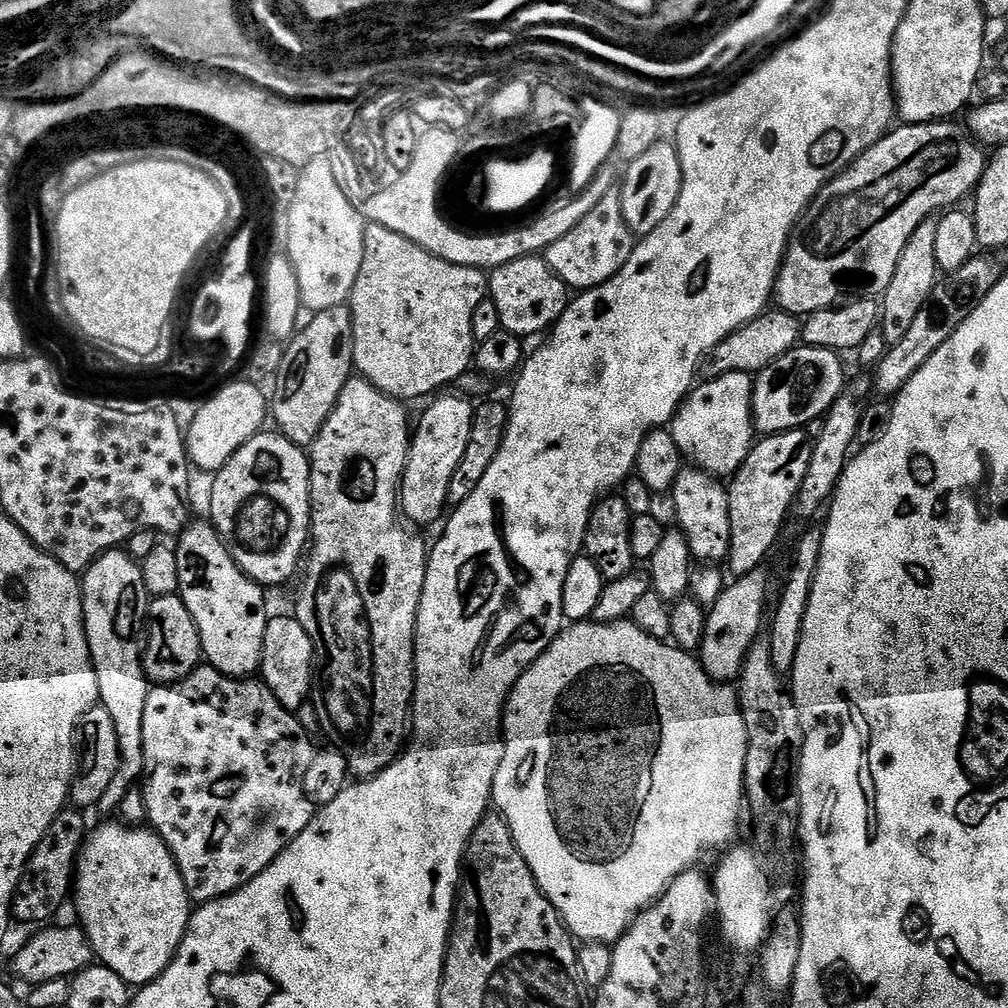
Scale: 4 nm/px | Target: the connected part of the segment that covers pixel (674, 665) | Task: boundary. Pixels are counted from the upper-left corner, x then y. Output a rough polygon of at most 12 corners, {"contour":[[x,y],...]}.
{"contour":[[576,622],[492,804],[577,941],[736,836],[731,683]]}

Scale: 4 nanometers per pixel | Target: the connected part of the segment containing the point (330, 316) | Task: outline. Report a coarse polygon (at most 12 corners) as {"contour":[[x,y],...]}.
{"contour":[[348,304],[287,341],[270,416],[310,446],[353,375]]}

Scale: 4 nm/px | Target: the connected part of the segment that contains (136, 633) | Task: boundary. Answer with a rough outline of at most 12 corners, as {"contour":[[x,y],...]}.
{"contour":[[119,547],[82,573],[99,707],[118,734],[115,813],[144,775],[150,597]]}

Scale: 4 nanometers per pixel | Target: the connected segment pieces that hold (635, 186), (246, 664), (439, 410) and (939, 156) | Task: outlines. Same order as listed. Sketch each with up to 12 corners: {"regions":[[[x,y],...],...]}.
{"regions":[[[654,143],[620,184],[638,238],[669,216],[681,193],[675,145]],[[207,519],[174,547],[203,659],[259,673],[265,589]],[[437,395],[415,425],[399,505],[416,524],[446,508],[477,405]],[[963,123],[893,127],[812,199],[779,311],[884,293],[924,220],[971,197]]]}

